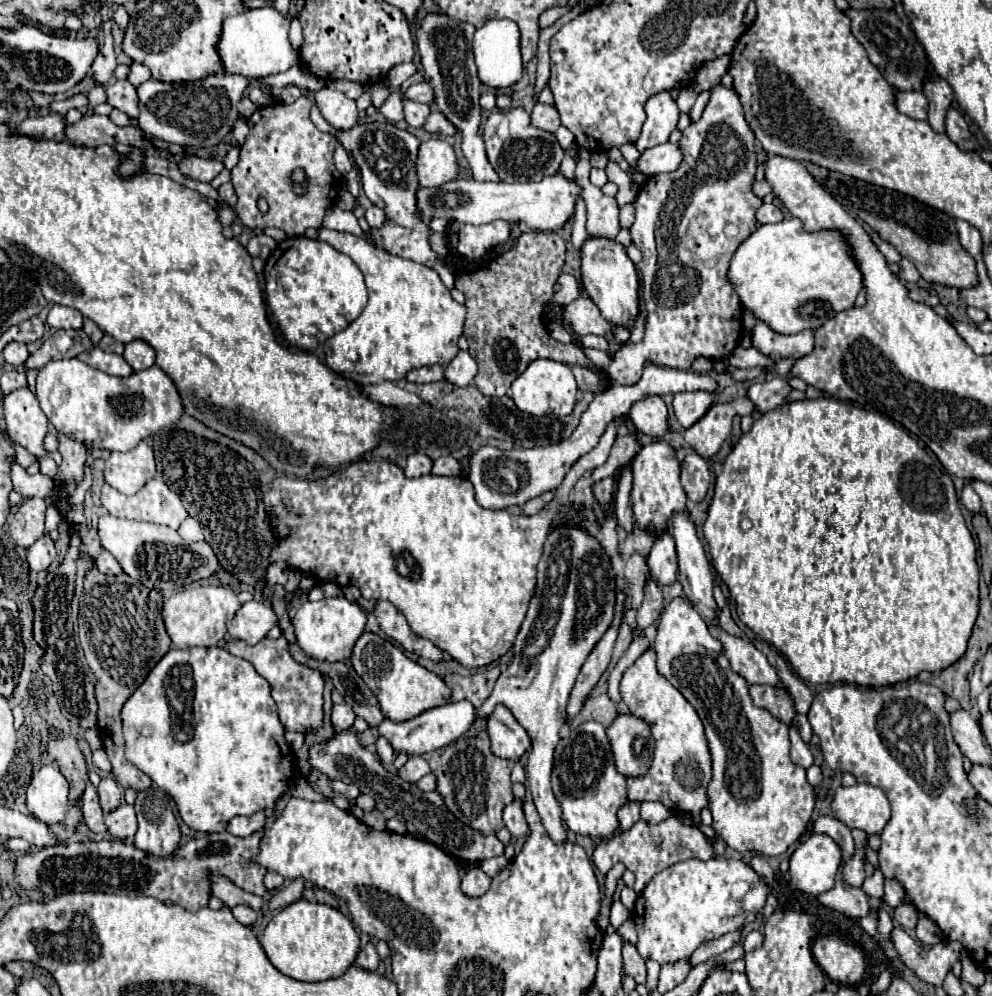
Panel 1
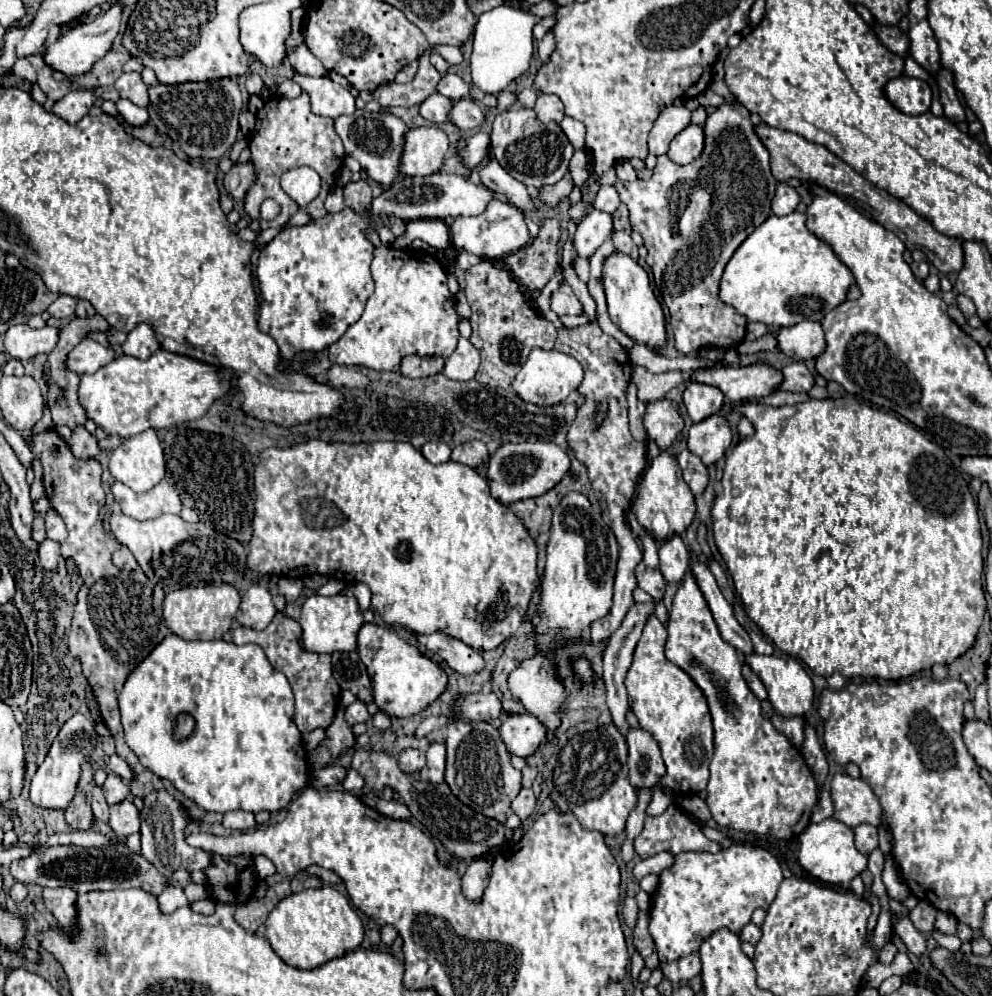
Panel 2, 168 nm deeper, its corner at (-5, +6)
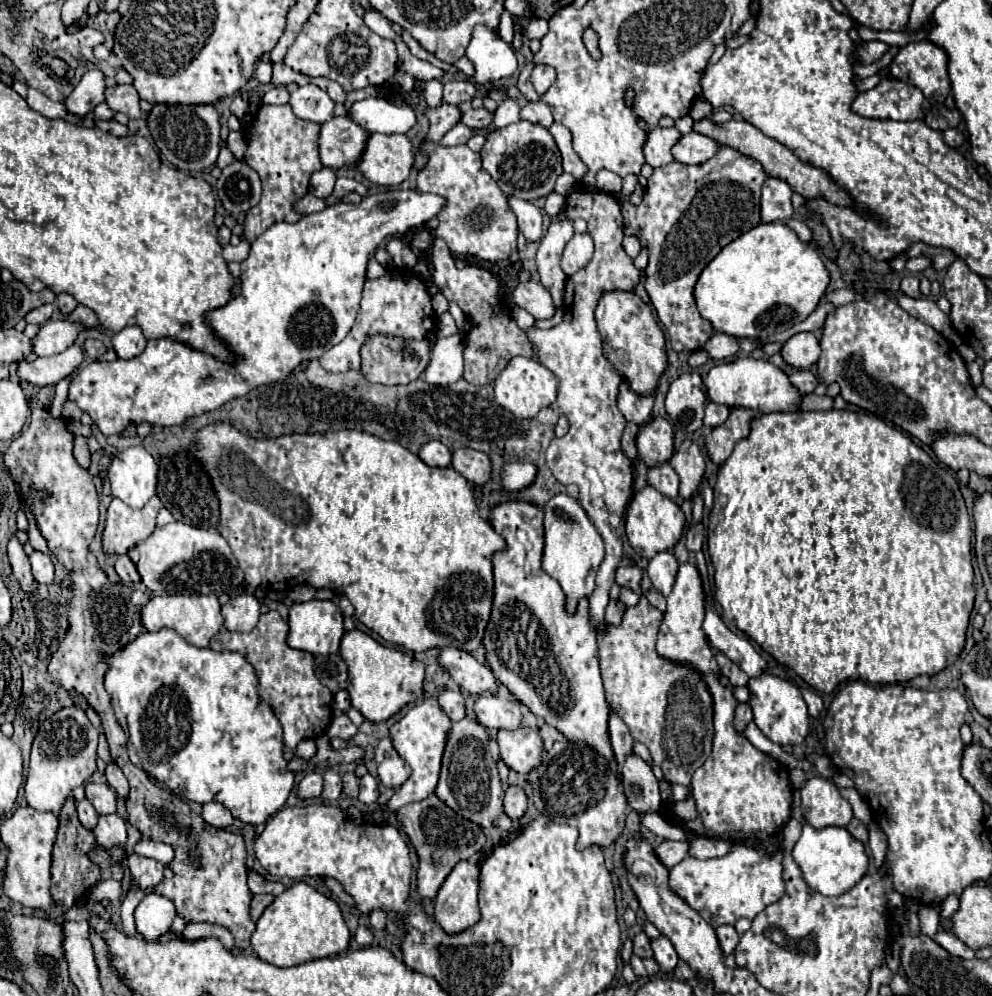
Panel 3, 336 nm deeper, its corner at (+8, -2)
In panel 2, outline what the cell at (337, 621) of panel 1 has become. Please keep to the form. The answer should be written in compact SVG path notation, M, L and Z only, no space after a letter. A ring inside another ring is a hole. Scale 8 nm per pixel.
M313 594L305 600L301 608L299 624L303 628L303 644L307 652L323 652L323 654L349 652L349 650L355 650L357 632L363 626L363 612L353 596L337 594L337 596L325 598L325 596Z

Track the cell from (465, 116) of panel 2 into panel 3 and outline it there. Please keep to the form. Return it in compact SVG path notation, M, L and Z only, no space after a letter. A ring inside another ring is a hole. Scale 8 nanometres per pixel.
M472 108L472 110L462 114L462 124L472 126L472 128L484 128L484 126L488 126L492 122L492 118L494 118L494 114L490 110L486 110L486 108L474 110Z

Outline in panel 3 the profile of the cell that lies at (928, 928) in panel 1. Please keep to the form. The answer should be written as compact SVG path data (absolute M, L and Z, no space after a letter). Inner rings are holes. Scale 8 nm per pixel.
M938 930L936 932L936 936L934 936L934 940L942 946L942 948L946 948L952 956L960 956L960 958L974 958L974 950L972 948L968 948L968 946L964 946L952 932L946 932L946 930Z

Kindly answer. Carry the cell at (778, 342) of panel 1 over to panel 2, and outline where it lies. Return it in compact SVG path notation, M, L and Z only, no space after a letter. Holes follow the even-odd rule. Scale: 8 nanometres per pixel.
M799 322L791 328L779 328L775 332L777 338L777 348L795 360L811 360L817 358L825 350L825 338L823 338L823 328L819 322Z

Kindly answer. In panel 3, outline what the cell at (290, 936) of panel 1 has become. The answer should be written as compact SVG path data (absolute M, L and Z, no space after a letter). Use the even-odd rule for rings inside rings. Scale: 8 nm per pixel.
M296 882L276 896L274 902L264 910L256 922L250 942L260 960L274 966L296 966L346 952L350 932L338 904L332 898L320 894L306 882Z

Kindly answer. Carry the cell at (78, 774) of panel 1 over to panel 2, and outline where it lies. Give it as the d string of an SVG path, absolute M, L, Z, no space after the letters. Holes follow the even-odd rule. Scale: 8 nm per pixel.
M85 760L81 764L83 772L81 772L81 780L77 784L77 792L75 798L71 800L69 808L65 810L65 820L71 828L77 830L89 830L91 822L93 822L93 812L91 812L91 788L95 786L93 782L93 770L91 770L91 762Z

